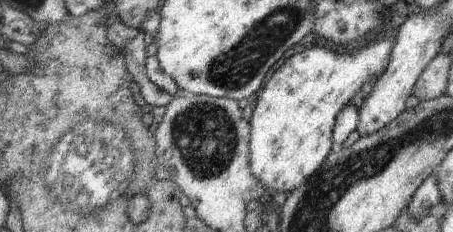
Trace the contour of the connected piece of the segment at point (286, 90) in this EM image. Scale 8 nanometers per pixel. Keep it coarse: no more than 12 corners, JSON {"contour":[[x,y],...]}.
{"contour":[[394,41],[296,53],[249,121],[252,175],[289,194]]}

